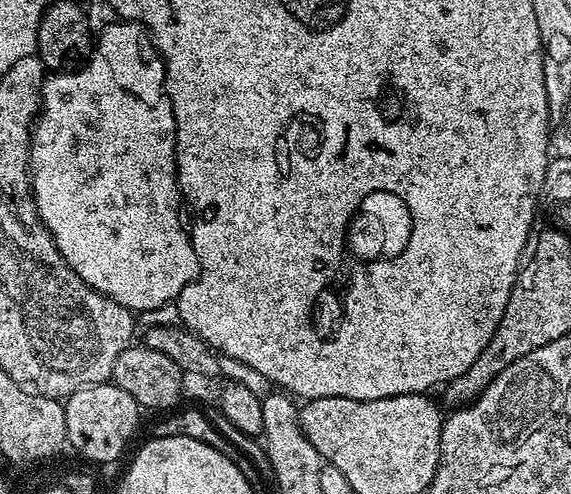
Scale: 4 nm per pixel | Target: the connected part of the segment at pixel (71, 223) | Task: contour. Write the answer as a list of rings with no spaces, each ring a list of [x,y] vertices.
[[[116,22],[113,26],[105,26],[103,32],[98,33],[97,43],[94,45],[91,57],[87,63],[70,71],[70,72],[56,72],[48,75],[43,82],[43,103],[39,106],[39,114],[35,117],[35,126],[31,129],[31,162],[29,165],[29,193],[35,199],[35,212],[39,215],[39,220],[44,229],[51,233],[51,240],[57,246],[57,250],[65,258],[68,266],[79,275],[86,284],[93,290],[97,290],[101,295],[113,298],[113,302],[117,302],[121,306],[125,306],[133,314],[142,314],[160,308],[166,304],[178,301],[181,290],[185,290],[185,286],[189,286],[189,282],[193,282],[199,277],[199,259],[193,250],[193,242],[191,241],[191,233],[185,227],[185,220],[179,217],[179,204],[181,208],[181,193],[179,190],[179,178],[175,175],[175,119],[173,118],[173,110],[171,103],[167,97],[167,90],[165,87],[165,73],[163,71],[163,61],[158,51],[151,50],[148,54],[143,49],[143,40],[139,37],[141,28],[135,22]]]

